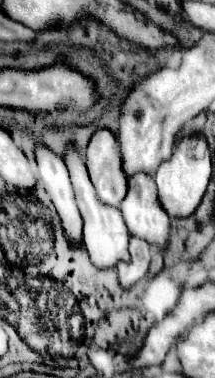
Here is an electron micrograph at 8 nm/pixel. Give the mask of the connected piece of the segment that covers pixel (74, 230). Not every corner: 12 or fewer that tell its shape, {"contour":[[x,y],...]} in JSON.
{"contour":[[39,147],[39,181],[61,217],[71,249],[83,247],[83,219],[67,165]]}

